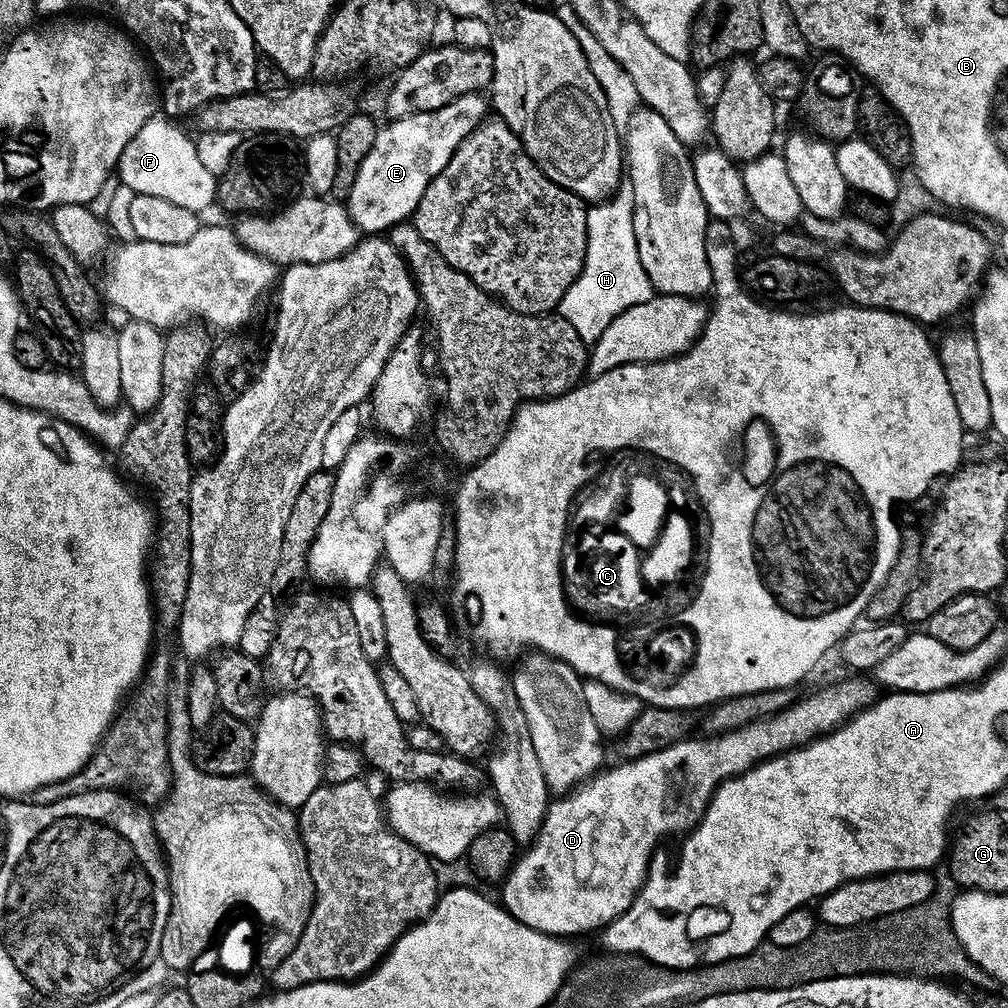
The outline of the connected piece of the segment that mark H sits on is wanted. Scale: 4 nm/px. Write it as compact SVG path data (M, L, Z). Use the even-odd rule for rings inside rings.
M628 186L621 187L611 198L605 199L603 202L593 203L589 207L588 217L586 218L588 241L586 242L584 265L576 281L568 287L566 294L560 299L558 309L559 315L564 316L566 322L570 322L570 326L574 326L574 330L578 330L581 340L585 342L597 340L614 318L622 315L628 307L646 302L654 295L652 283L644 269L643 259L639 255L637 257L631 256L630 253L623 252L620 248L608 248L611 246L612 240L622 239L624 232L635 230L636 224L632 221L632 212L634 213L634 201L632 199L632 189Z

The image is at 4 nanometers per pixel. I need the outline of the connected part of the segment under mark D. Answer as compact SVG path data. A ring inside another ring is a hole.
M852 679L856 680L844 680L841 684L822 688L777 716L744 724L741 728L729 727L720 736L701 735L700 740L685 738L636 760L624 760L617 768L609 767L573 788L571 792L553 799L549 803L548 813L544 815L542 826L535 833L536 841L525 852L523 849L522 855L502 881L502 907L518 922L545 932L547 936L573 938L579 932L603 929L629 908L632 899L644 885L648 876L648 864L658 848L656 843L663 836L672 836L675 832L691 832L704 817L712 795L725 780L747 772L781 752L789 752L792 748L809 744L811 740L819 740L873 703L874 695L860 681L863 679Z

